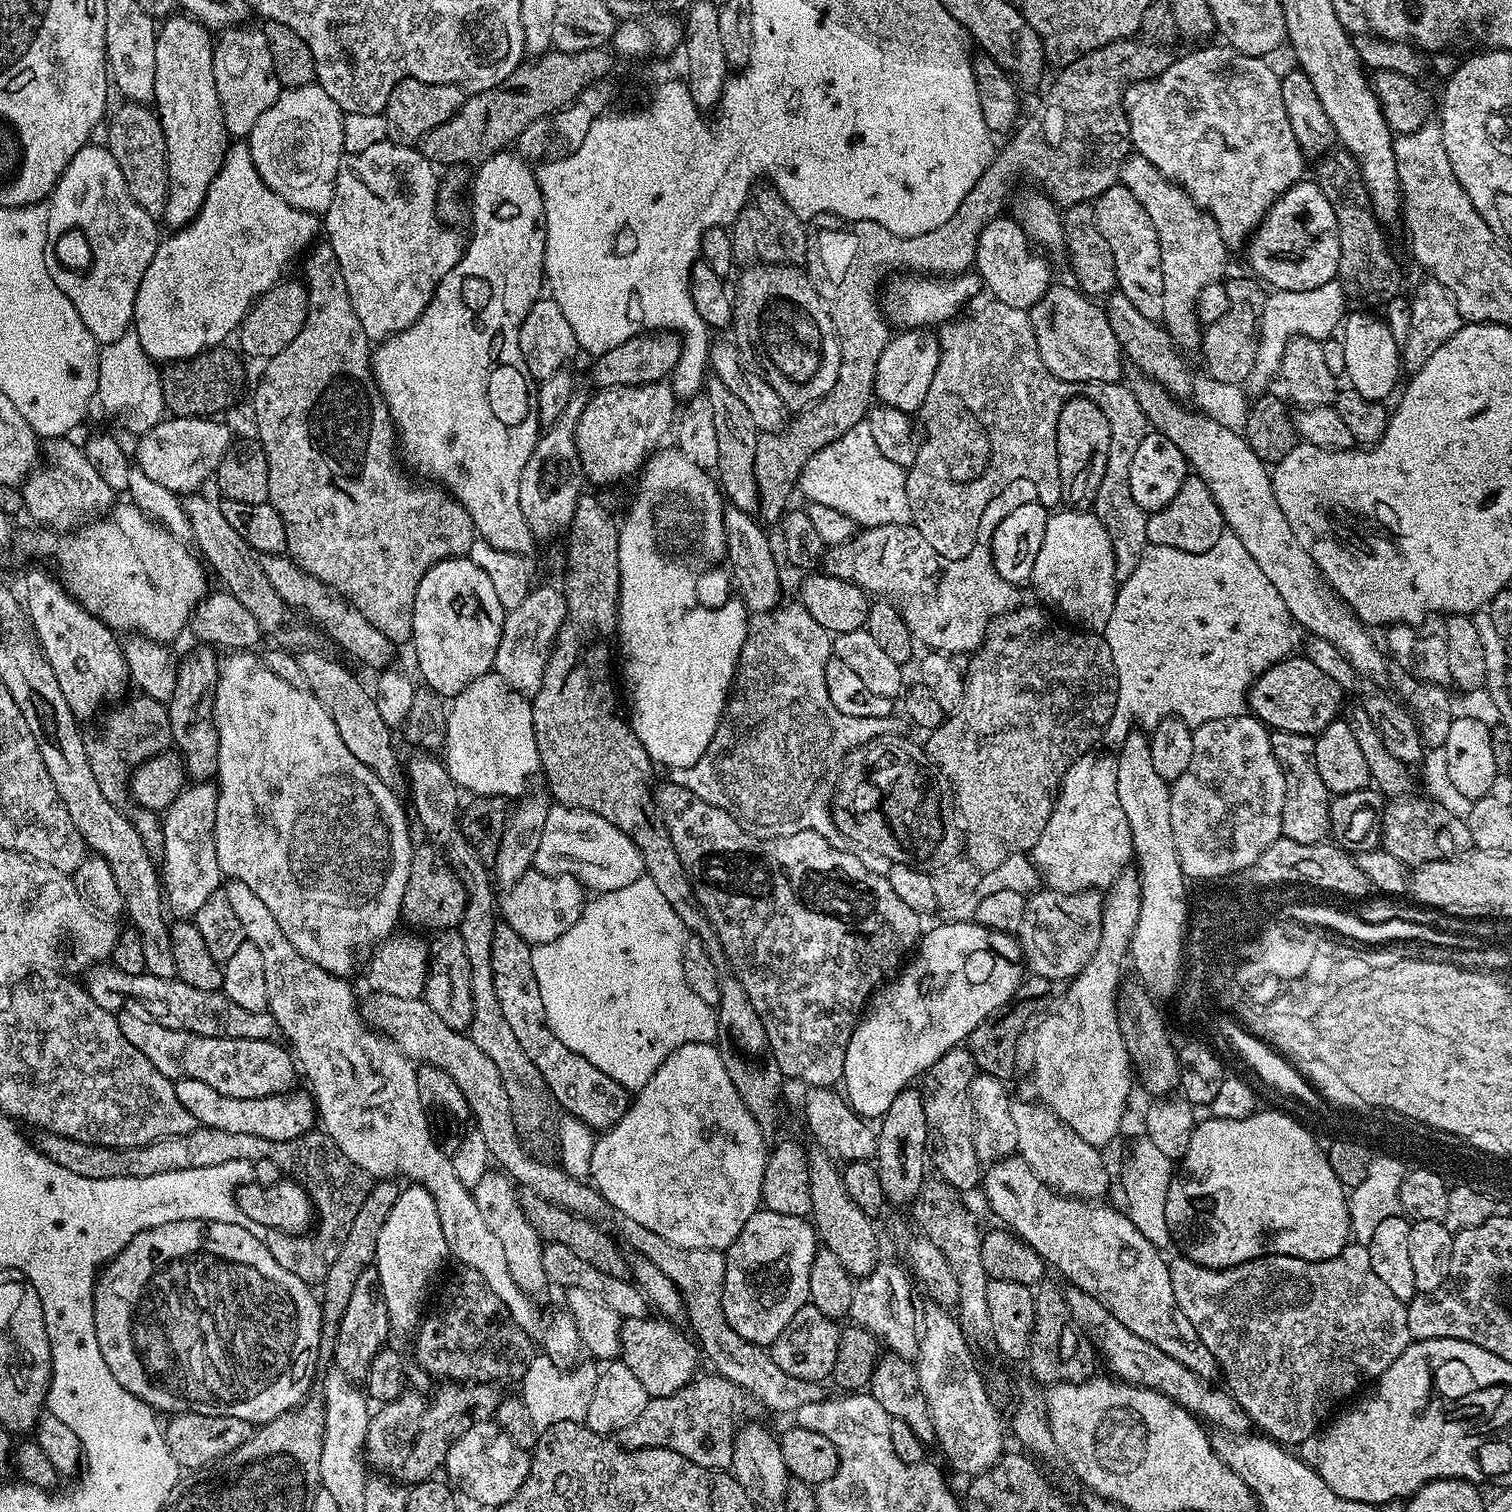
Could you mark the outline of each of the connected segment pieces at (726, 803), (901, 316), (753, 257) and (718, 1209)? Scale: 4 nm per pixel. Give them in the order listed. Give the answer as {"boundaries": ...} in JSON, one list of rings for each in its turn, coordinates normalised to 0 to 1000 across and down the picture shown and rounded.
{"boundaries":[[[[528,398],[524,399],[519,399],[514,401],[510,405],[501,405],[495,408],[495,419],[491,425],[489,437],[487,438],[487,449],[483,456],[481,466],[479,467],[479,472],[476,475],[476,479],[474,481],[472,488],[470,491],[468,495],[455,508],[446,509],[446,513],[449,518],[462,528],[475,533],[478,536],[483,537],[488,544],[497,553],[501,553],[506,556],[511,556],[513,553],[522,553],[526,550],[544,550],[546,552],[551,550],[550,544],[550,528],[553,525],[553,520],[556,517],[556,509],[558,507],[558,502],[561,498],[566,495],[570,495],[581,489],[583,487],[592,485],[593,483],[592,476],[590,474],[586,475],[565,475],[562,472],[557,472],[557,470],[553,469],[552,464],[549,464],[549,459],[546,457],[546,438],[550,435],[551,419],[547,418],[536,406],[532,400]]],[[[643,179],[629,184],[622,184],[619,181],[595,182],[598,183],[591,182],[584,188],[583,206],[591,215],[595,214],[593,216],[597,216],[601,218],[605,218],[606,216],[616,216],[614,214],[619,214],[621,215],[622,213],[629,212],[633,208],[632,206],[640,198],[644,198],[647,193],[649,193],[649,186],[647,182]]],[[[501,124],[495,129],[491,139],[483,149],[484,171],[487,175],[513,175],[529,176],[534,165],[534,152],[532,146],[514,128],[513,124]]],[[[473,690],[454,690],[446,694],[446,697],[443,697],[440,700],[440,702],[438,702],[438,705],[435,705],[435,708],[430,713],[430,716],[427,716],[427,718],[420,723],[419,727],[413,735],[411,740],[395,753],[390,763],[390,782],[395,788],[398,790],[398,792],[401,792],[403,800],[407,801],[408,799],[413,807],[419,807],[422,808],[422,811],[427,811],[427,813],[433,813],[433,816],[435,816],[435,819],[440,819],[440,821],[443,821],[446,824],[459,827],[467,827],[468,825],[481,827],[485,821],[485,819],[488,819],[491,811],[493,811],[496,803],[499,803],[503,798],[504,779],[509,761],[509,757],[505,757],[505,754],[507,754],[507,749],[501,745],[501,742],[493,731],[493,729],[491,729],[488,721],[485,721],[485,716],[483,716],[483,710],[480,710],[480,705],[478,705],[476,692]]]]}

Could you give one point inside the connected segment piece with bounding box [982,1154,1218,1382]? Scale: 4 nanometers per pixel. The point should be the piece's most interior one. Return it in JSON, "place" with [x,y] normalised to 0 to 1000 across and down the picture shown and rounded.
{"place":[726,827]}

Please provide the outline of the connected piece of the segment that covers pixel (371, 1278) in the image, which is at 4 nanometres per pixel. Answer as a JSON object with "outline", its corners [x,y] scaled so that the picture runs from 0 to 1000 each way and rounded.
{"outline":[[[249,838],[239,840],[237,848],[234,848],[234,854],[231,856],[231,862],[226,870],[225,875],[225,882],[222,884],[222,890],[221,892],[221,899],[224,907],[227,907],[231,913],[233,914],[243,913],[243,907],[245,901],[251,894],[257,888],[258,872],[254,856],[251,853],[251,846]]]}

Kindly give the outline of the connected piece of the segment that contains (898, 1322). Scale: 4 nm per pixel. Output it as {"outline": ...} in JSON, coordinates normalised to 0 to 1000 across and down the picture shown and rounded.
{"outline":[[[583,835],[579,837],[579,841],[571,845],[565,850],[563,855],[562,870],[563,872],[566,872],[564,874],[568,878],[572,878],[573,880],[584,887],[587,891],[588,889],[587,892],[593,897],[603,898],[605,897],[607,891],[607,862],[606,865],[605,861],[603,860],[604,850],[599,839],[596,839],[593,836]]]}

